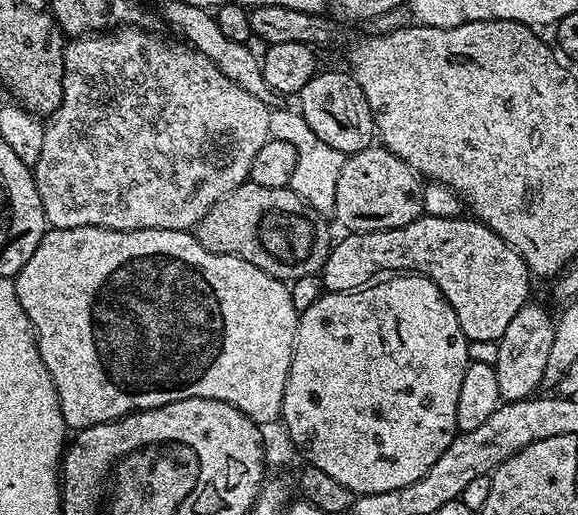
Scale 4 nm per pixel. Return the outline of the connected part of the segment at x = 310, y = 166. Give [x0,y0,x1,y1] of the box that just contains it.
[269,108,347,215]

